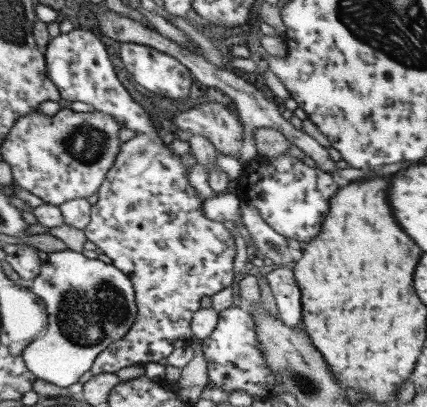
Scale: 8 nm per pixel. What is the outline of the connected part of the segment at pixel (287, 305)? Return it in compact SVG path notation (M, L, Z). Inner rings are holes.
M277 268L266 278L276 300L279 318L287 326L304 328L301 291L292 268Z

